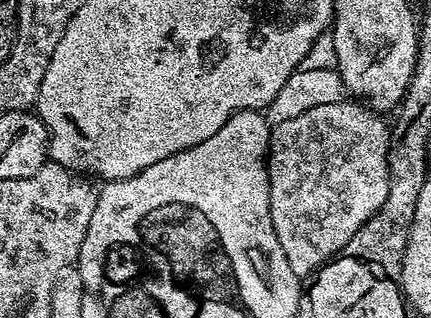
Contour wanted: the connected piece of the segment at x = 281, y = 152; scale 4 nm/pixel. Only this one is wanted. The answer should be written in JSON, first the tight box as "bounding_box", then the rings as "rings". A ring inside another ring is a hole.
{"bounding_box":[267,99,391,279],"rings":[[[344,99],[341,103],[325,103],[325,107],[312,107],[302,115],[274,126],[271,146],[267,149],[269,175],[269,211],[273,231],[281,242],[281,251],[293,267],[293,275],[307,279],[323,268],[357,231],[381,207],[389,195],[389,147],[391,131],[378,112],[362,103]]]}

